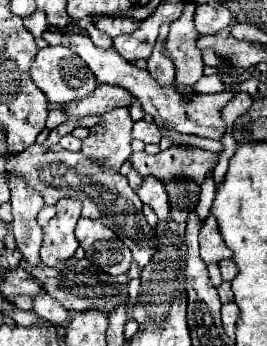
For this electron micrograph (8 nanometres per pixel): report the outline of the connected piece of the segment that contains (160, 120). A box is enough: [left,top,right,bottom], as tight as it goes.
[43,31,233,139]

